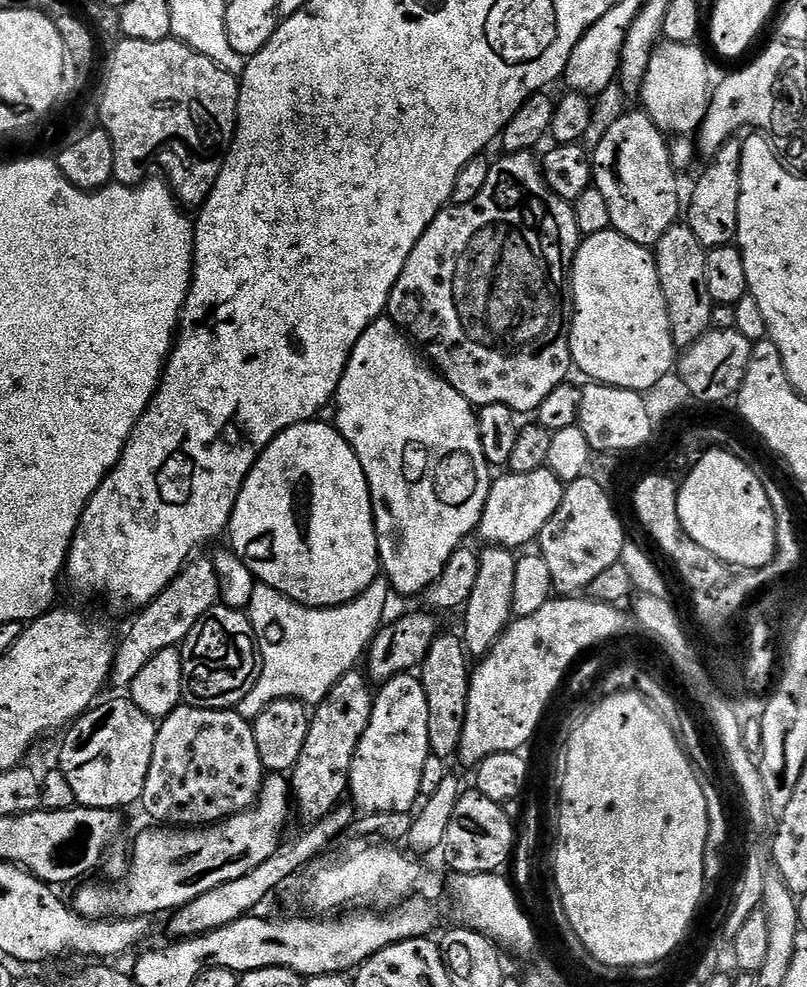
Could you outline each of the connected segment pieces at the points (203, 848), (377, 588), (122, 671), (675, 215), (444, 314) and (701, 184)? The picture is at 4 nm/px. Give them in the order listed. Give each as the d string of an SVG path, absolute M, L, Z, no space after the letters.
M268 774L256 805L237 816L198 828L151 826L141 834L140 845L132 852L128 877L121 884L81 883L74 911L86 920L133 920L143 916L156 918L159 912L171 914L185 908L202 894L262 866L266 858L276 853L276 847L285 835L288 815L293 812L294 797L289 777Z
M377 578L357 600L349 604L340 604L337 608L308 608L305 604L294 602L286 594L274 590L270 586L257 583L254 594L247 606L248 620L254 626L254 634L260 653L260 677L246 698L238 706L242 719L254 722L270 706L279 700L298 700L305 706L321 704L334 690L336 683L348 672L357 667L356 664L365 659L366 653L376 639L376 633L382 627L382 610L385 609L386 598L390 594L387 579Z
M193 559L154 598L146 607L135 613L136 621L128 628L124 637L119 637L116 656L112 660L111 687L131 689L134 678L138 678L142 666L154 658L154 654L162 654L162 650L183 645L184 639L194 630L194 626L211 608L217 607L220 595L220 575L216 572L215 563L211 559Z
M628 110L622 118L618 118L618 122L610 125L602 142L598 142L590 152L594 186L602 194L602 198L606 198L606 206L610 206L612 228L630 238L630 242L638 242L643 248L652 248L657 244L666 230L676 225L682 216L680 188L676 185L678 173L672 165L668 145L665 133L660 131L647 112Z
M513 152L511 154L501 155L501 160L498 159L493 163L490 170L490 178L486 178L486 186L482 186L482 194L478 194L478 198L474 198L474 202L469 204L458 204L455 206L446 206L434 218L434 222L426 230L426 234L422 234L422 238L418 242L418 246L414 246L414 250L410 254L410 258L406 262L406 266L402 270L402 274L398 278L398 282L394 286L394 290L388 299L388 306L386 309L387 315L394 321L396 327L403 330L419 347L422 349L423 355L434 365L437 372L440 373L444 379L450 382L450 386L454 386L454 390L458 390L458 394L462 394L462 398L466 398L473 406L483 406L486 404L501 404L507 408L511 408L517 414L535 413L538 406L542 406L542 402L546 402L546 397L549 396L550 390L554 390L559 384L565 383L569 379L568 371L573 371L574 365L572 362L572 351L570 350L570 338L572 333L570 331L570 300L566 295L566 274L571 273L572 261L575 257L576 251L580 248L581 234L578 230L578 222L576 221L576 209L569 201L558 198L558 194L554 194L550 190L550 186L544 177L544 170L539 159L535 160L535 155L532 152Z
M729 142L720 148L711 159L708 169L700 176L696 189L692 192L692 201L686 204L686 223L698 242L706 249L721 248L727 244L735 245L738 234L738 194L740 193L740 144Z

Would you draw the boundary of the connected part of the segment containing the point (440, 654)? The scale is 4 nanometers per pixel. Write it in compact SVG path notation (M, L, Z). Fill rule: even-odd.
M437 635L423 664L419 665L418 675L426 690L426 706L430 706L430 753L445 762L451 761L451 756L453 759L460 751L462 730L466 726L470 657L463 639L459 635Z

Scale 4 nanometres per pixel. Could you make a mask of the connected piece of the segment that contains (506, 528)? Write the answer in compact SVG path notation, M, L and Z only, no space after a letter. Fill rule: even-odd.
M546 466L530 474L509 471L507 475L497 475L492 481L492 489L480 519L478 536L485 540L485 545L520 550L523 544L531 540L533 543L546 522L550 522L554 510L558 510L562 502L566 485Z

